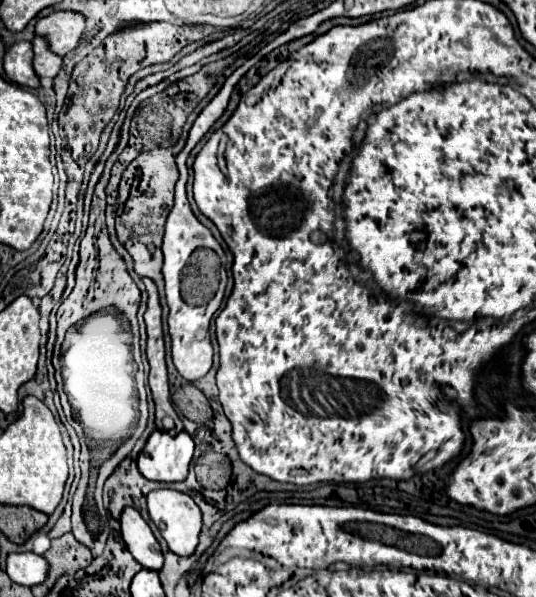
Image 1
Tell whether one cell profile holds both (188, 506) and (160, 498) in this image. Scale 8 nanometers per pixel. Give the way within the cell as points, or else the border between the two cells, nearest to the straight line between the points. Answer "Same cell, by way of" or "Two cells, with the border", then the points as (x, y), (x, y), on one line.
Same cell, by way of (173, 509)

